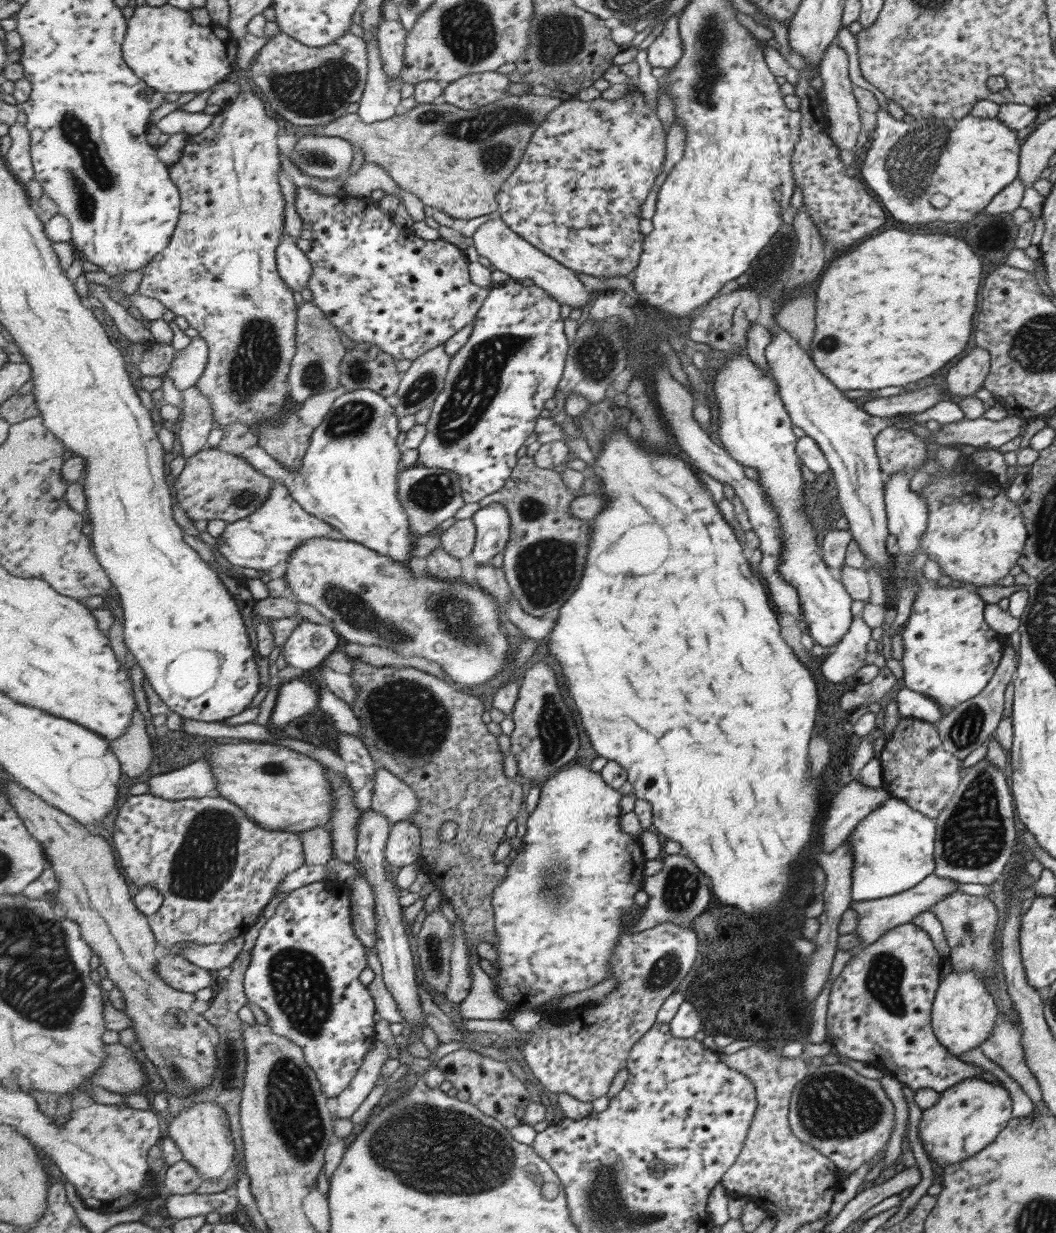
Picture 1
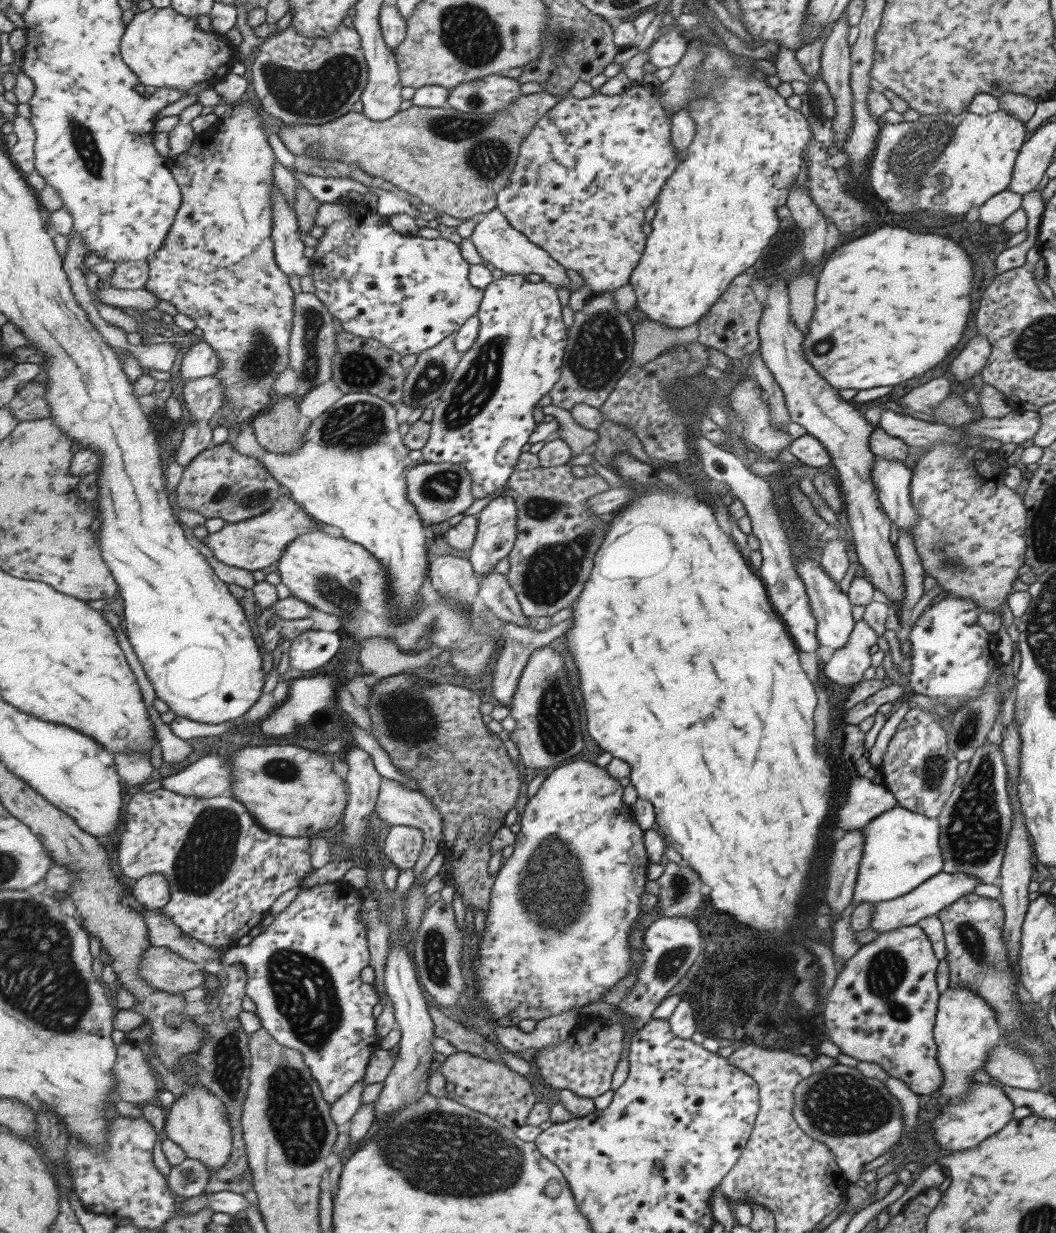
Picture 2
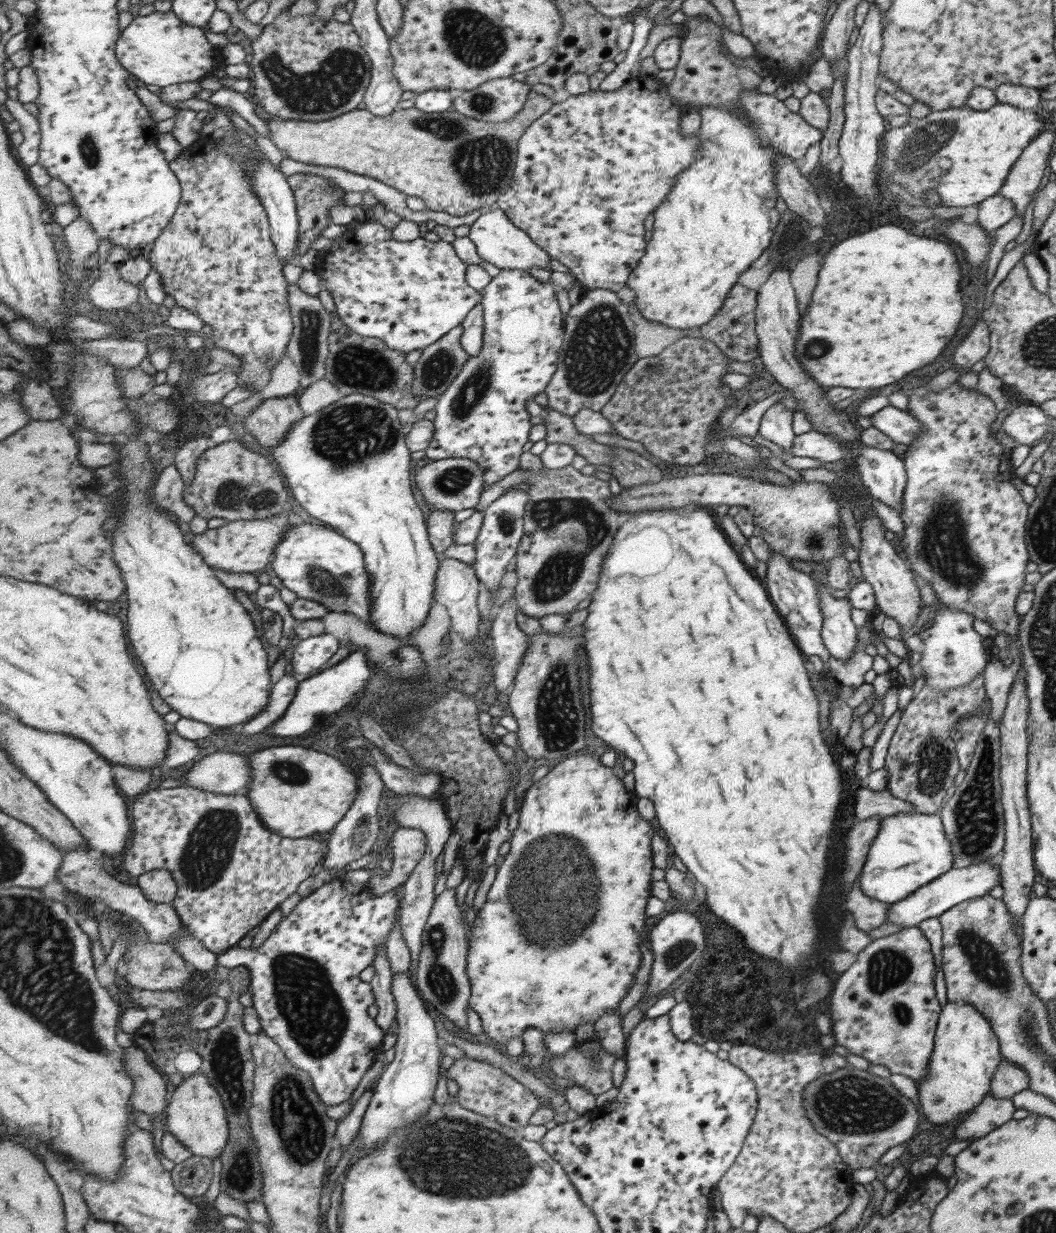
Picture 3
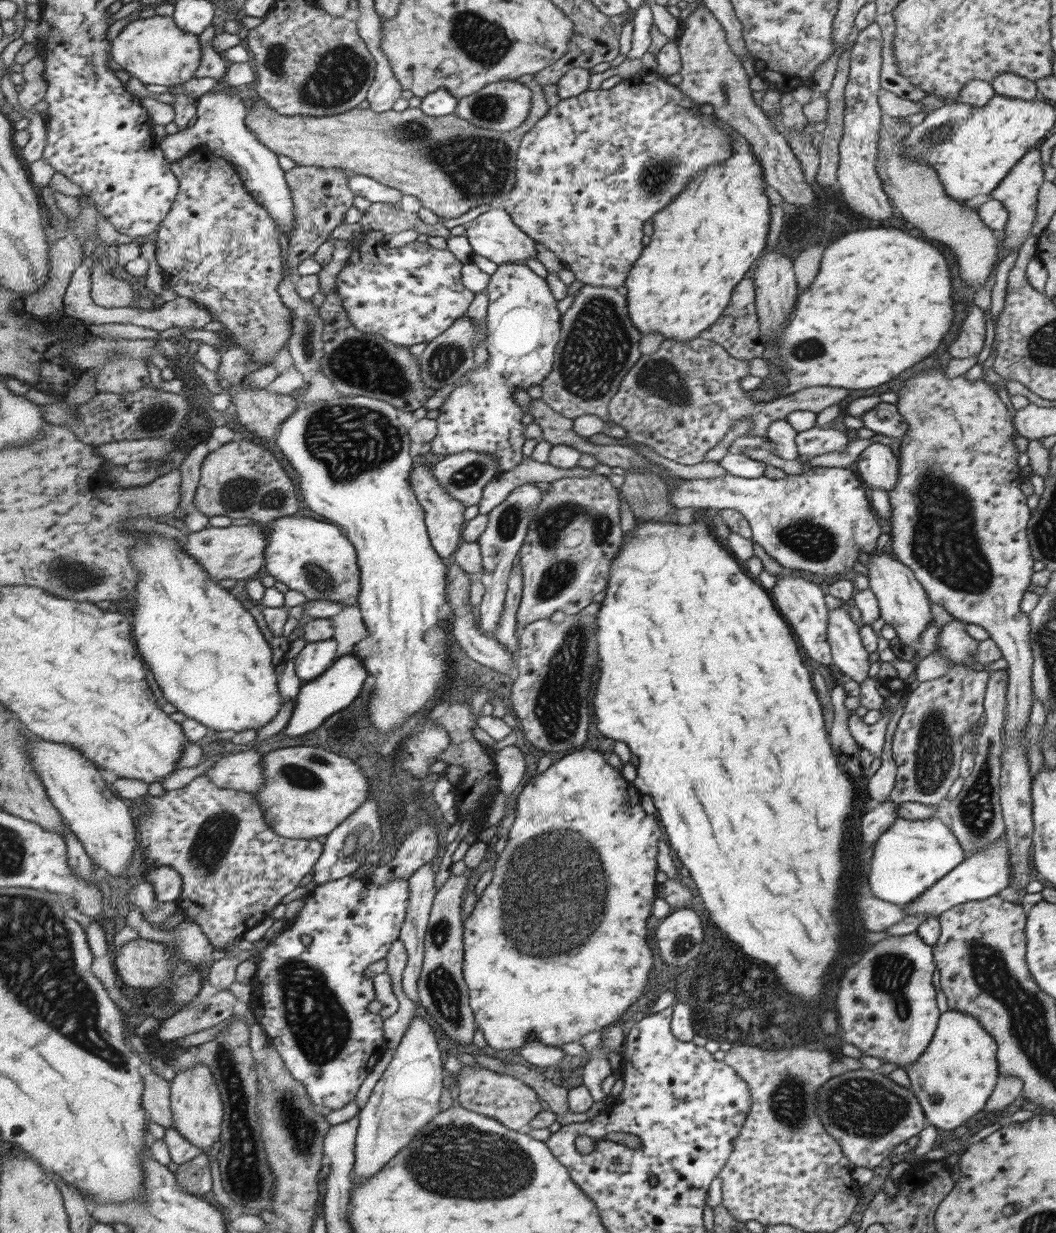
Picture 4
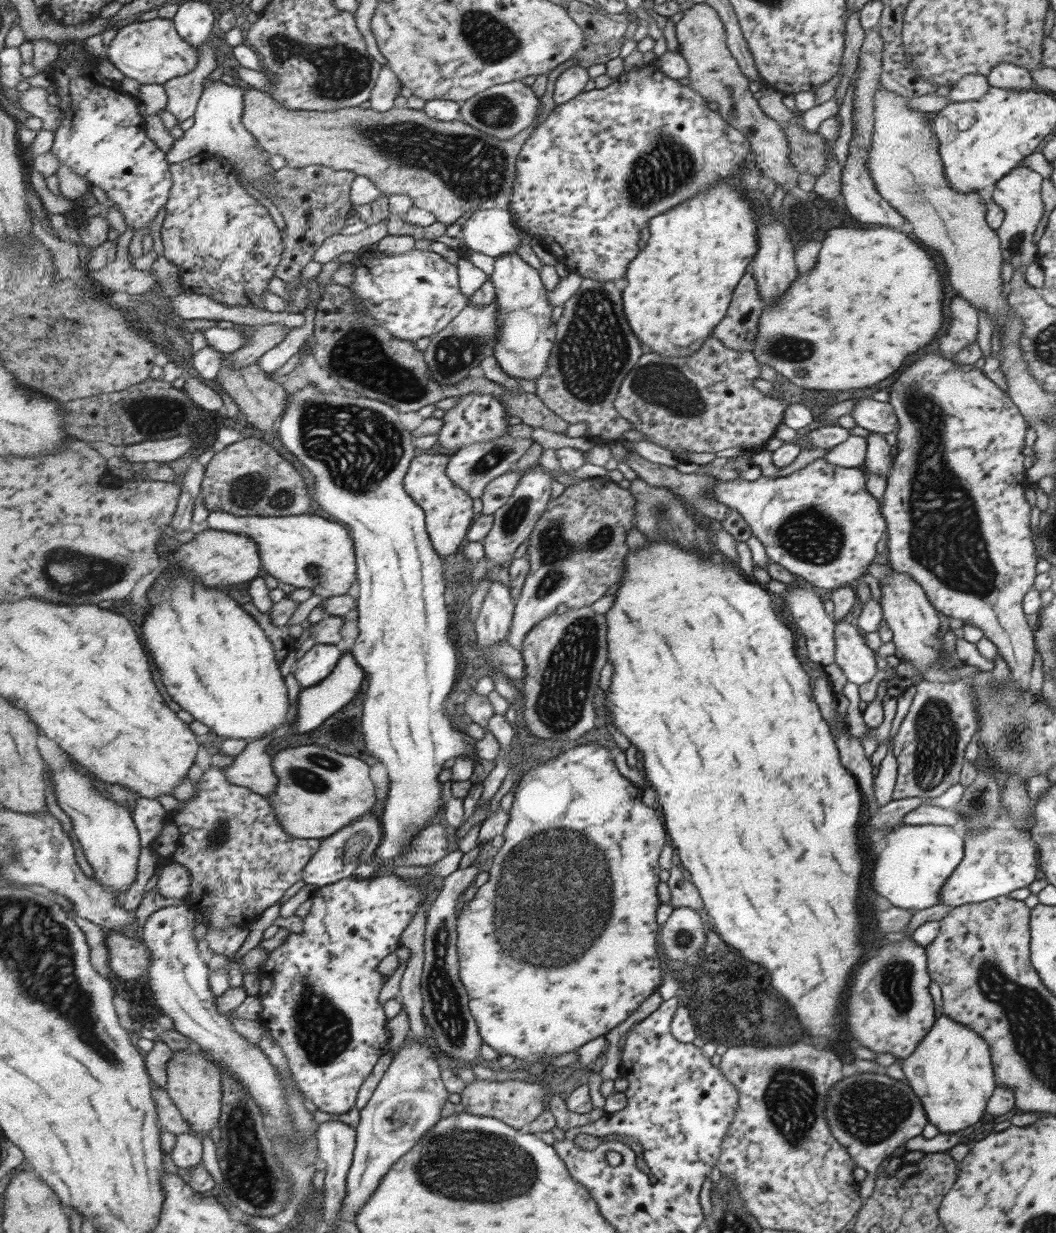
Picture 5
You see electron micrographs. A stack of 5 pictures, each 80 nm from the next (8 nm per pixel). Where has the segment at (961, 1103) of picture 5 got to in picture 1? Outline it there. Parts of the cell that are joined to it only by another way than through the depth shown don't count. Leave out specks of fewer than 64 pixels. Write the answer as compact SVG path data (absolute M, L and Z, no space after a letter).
M949 969L943 980L938 983L935 998L931 1006L931 1028L936 1039L941 1046L955 1058L960 1060L962 1054L968 1050L980 1047L984 1040L989 1036L993 1024L997 1018L998 1011L993 1004L991 996L986 992L985 986L981 984L982 980L971 971L961 971L958 973L955 969Z

